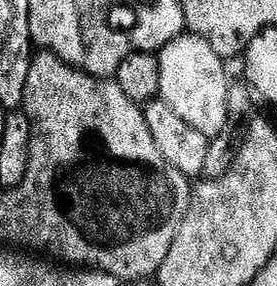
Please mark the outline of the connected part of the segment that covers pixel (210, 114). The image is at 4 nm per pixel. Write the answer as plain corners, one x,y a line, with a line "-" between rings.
184,33
176,37
157,52
160,65
160,98
172,105
188,125
200,129
200,133
215,136
226,128
228,123
228,93
231,80
226,73
223,59
198,35

